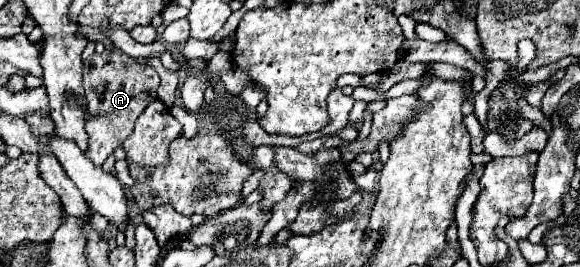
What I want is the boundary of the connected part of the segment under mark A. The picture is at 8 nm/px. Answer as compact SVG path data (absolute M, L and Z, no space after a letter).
M104 51L102 55L94 53L84 61L84 97L86 107L94 115L94 121L86 123L88 133L88 149L86 157L100 167L116 147L120 147L126 137L134 131L134 121L146 109L150 101L154 101L156 91L160 87L160 77L154 67L144 65L132 57L126 57L122 51Z

